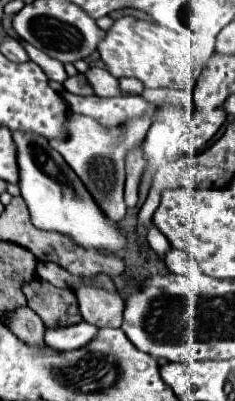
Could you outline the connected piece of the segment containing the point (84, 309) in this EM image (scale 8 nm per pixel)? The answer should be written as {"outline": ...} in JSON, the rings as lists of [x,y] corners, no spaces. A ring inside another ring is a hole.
{"outline":[[[83,283],[74,289],[77,297],[80,314],[84,321],[102,326],[114,326],[120,328],[122,324],[122,312],[124,312],[124,300],[114,290],[106,290],[100,286]]]}

